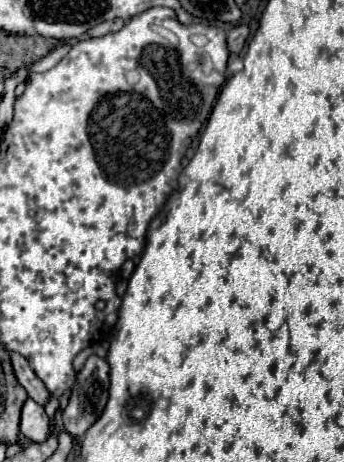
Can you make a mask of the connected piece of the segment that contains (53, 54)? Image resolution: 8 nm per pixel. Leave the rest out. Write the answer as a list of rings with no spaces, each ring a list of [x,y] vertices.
[[[64,43],[54,48],[47,56],[30,67],[30,72],[43,72],[53,68],[71,49],[70,43]]]

